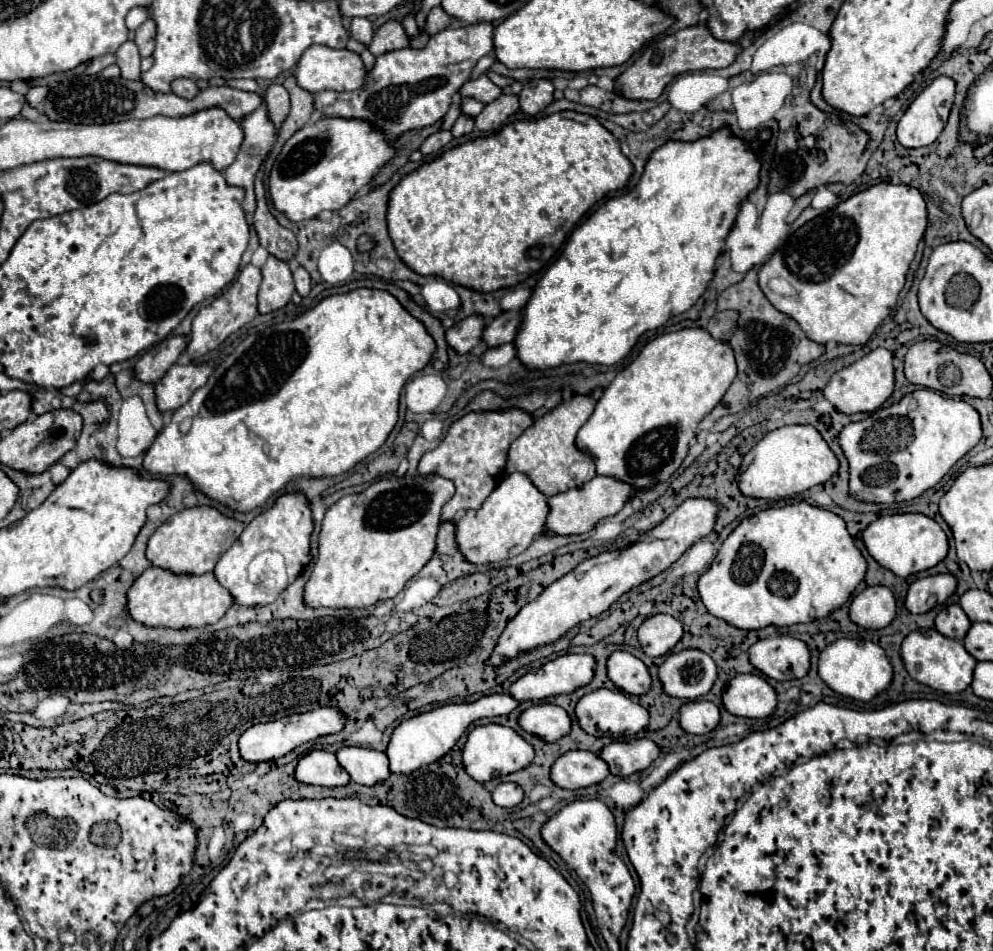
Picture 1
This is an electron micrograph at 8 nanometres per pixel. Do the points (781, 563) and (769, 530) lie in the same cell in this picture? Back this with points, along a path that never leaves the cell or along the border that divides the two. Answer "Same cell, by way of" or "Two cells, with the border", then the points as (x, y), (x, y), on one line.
Same cell, by way of (781, 546)

